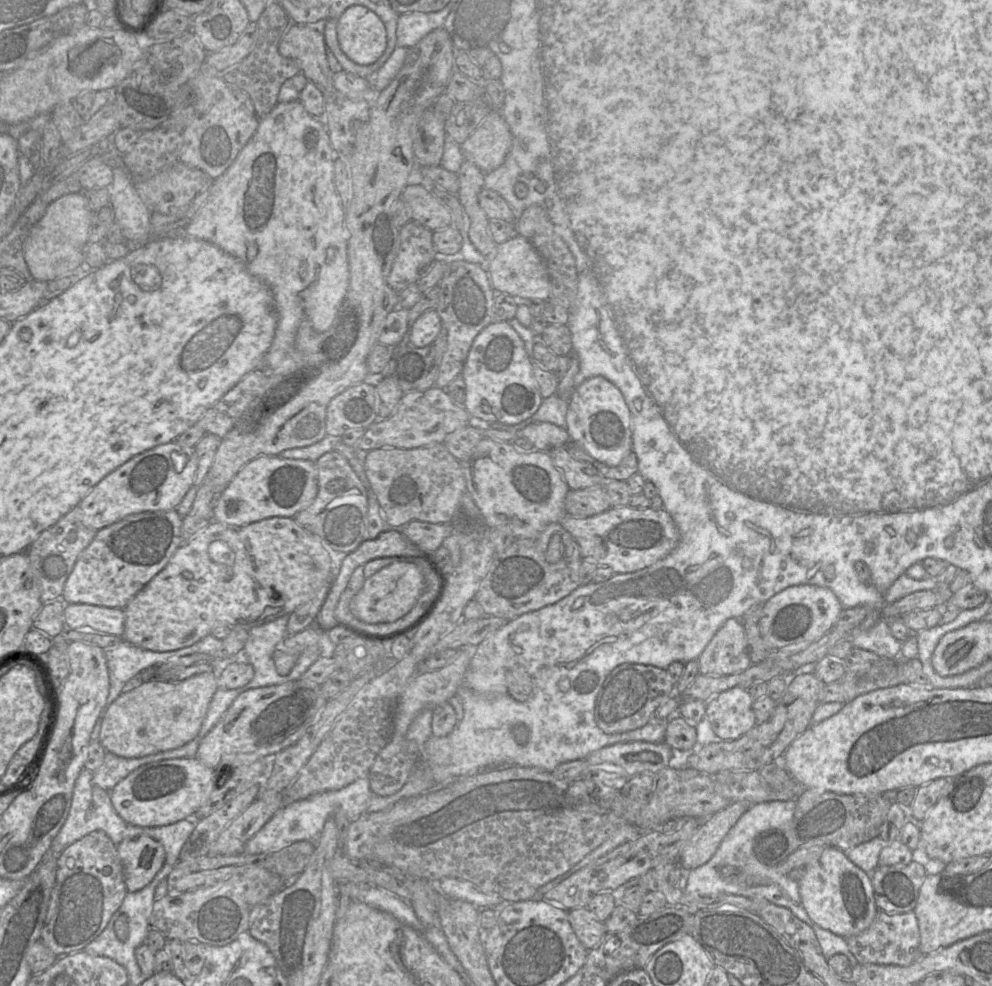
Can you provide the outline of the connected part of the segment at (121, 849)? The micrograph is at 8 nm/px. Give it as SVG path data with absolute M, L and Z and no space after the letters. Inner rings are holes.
M148 836L126 838L117 845L127 892L148 885L165 862L164 847Z

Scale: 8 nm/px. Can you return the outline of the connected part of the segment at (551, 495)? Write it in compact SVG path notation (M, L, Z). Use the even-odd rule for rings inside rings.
M482 438L467 459L460 461L466 481L466 492L481 512L481 521L488 528L511 533L514 538L534 538L550 523L559 523L567 514L565 499L570 488L554 465L551 452L519 451L512 443Z

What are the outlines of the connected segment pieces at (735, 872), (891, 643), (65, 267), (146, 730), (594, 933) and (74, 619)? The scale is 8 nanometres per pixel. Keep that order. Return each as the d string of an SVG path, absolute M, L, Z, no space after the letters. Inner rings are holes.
M795 800L752 804L723 838L713 857L705 864L689 871L685 892L688 895L701 897L732 894L750 899L765 899L777 906L788 908L798 919L813 929L825 959L828 960L836 954L843 954L854 968L855 961L852 954L849 953L846 938L821 928L808 916L801 902L798 882L781 871L781 864L777 866L762 864L753 852L755 838L763 832L779 828L790 822L795 808Z
M880 619L865 631L855 628L848 640L854 647L874 652L881 658L899 659L902 642L892 635L888 620Z
M82 192L66 194L47 207L43 217L31 228L23 246L24 259L34 280L50 282L66 276L77 278L86 272L85 247L92 216Z
M207 672L174 683L151 679L127 693L121 693L105 712L100 744L107 752L123 758L142 758L185 745L199 733L218 688L217 677Z
M587 907L569 910L568 919L577 938L588 950L597 947L607 933L604 922L598 920Z
M66 604L64 608L65 628L97 631L122 636L125 613L122 608L103 607L92 604Z

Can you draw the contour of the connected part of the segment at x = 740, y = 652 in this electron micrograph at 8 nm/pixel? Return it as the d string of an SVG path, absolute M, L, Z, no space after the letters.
M730 618L722 624L699 656L698 664L700 674L712 676L737 674L751 666L740 618Z

